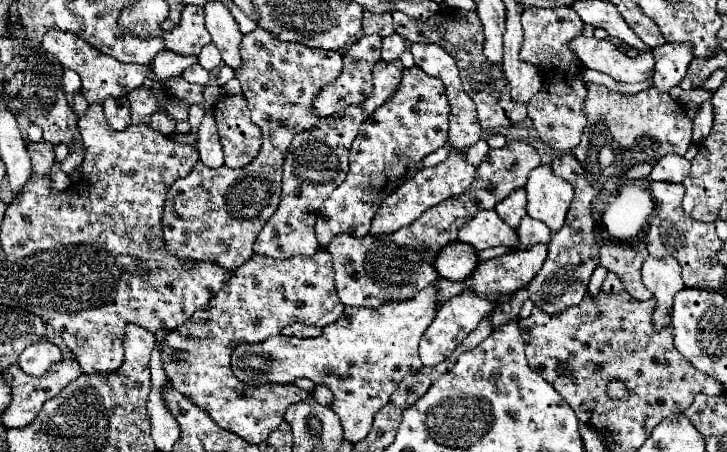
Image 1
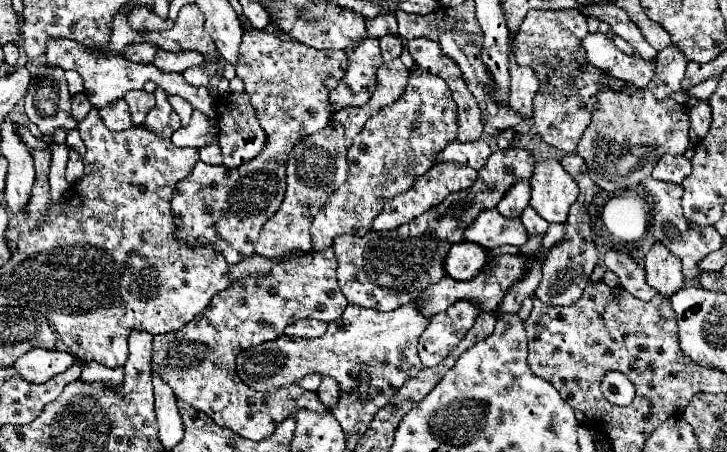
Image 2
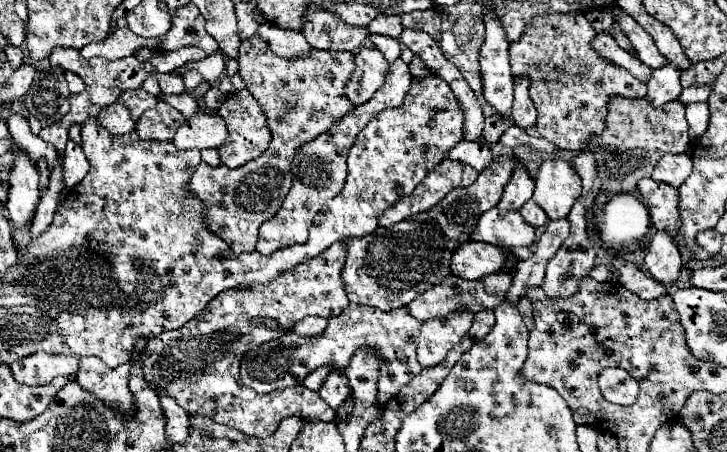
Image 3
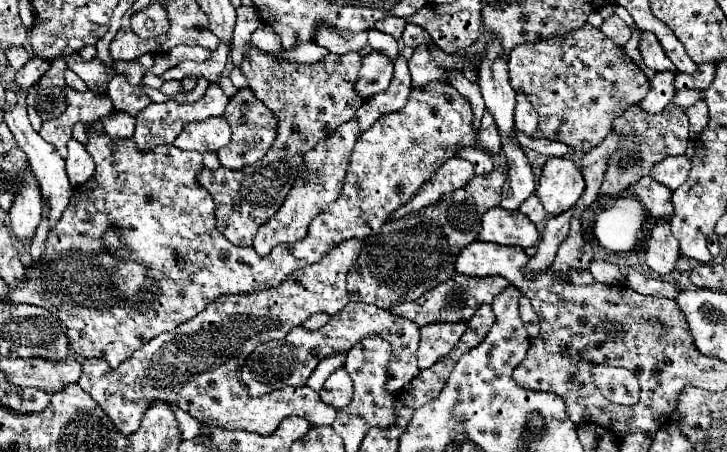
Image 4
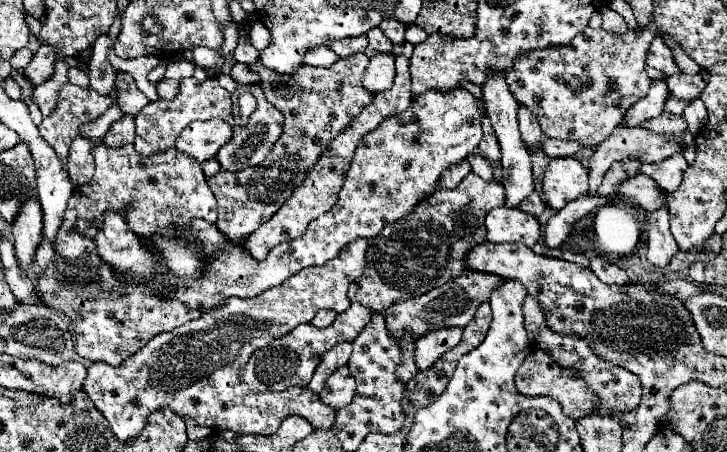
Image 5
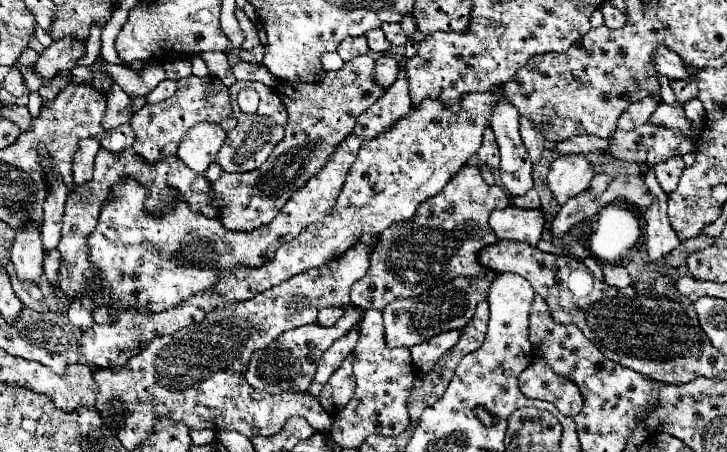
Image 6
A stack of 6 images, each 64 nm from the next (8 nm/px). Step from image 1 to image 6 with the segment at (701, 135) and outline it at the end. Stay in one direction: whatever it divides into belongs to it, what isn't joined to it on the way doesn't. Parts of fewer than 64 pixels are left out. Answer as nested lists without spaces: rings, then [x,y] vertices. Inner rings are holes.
[[[694,98],[694,100],[684,104],[684,114],[694,126],[702,126],[702,122],[704,122],[704,108],[702,108],[702,102],[698,98]]]

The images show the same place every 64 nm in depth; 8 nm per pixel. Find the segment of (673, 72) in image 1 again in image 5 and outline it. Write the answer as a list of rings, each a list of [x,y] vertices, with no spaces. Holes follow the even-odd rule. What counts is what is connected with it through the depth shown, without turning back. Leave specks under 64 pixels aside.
[[[662,74],[660,78],[652,80],[652,88],[648,92],[646,98],[638,100],[628,112],[626,112],[626,122],[630,126],[634,124],[642,124],[644,120],[650,120],[650,118],[656,118],[662,114],[664,110],[664,104],[668,100],[668,84],[666,84],[666,76]]]

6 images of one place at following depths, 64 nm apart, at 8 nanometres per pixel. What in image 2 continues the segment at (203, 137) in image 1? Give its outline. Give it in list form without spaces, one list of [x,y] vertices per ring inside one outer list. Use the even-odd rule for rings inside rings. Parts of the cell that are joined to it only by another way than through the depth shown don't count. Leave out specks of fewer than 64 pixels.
[[[208,144],[206,148],[200,150],[200,160],[206,162],[206,164],[222,164],[222,152],[220,152],[220,146],[218,144]]]

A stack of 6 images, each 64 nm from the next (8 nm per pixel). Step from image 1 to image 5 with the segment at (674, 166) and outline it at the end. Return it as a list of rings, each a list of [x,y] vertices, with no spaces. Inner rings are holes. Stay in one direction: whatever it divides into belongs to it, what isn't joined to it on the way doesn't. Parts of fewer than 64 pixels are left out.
[[[676,154],[676,156],[668,158],[668,160],[662,160],[662,162],[644,164],[642,172],[648,174],[652,180],[656,180],[656,184],[670,194],[680,186],[682,174],[686,172],[686,168],[688,168],[688,164],[686,164],[684,156]]]

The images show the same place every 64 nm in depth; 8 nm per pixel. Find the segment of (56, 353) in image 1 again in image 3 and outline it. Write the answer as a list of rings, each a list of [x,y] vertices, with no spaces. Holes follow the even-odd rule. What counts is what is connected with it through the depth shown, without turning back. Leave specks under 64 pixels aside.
[[[34,352],[10,366],[20,384],[42,386],[56,376],[72,376],[78,372],[78,358],[74,354],[48,354]]]

